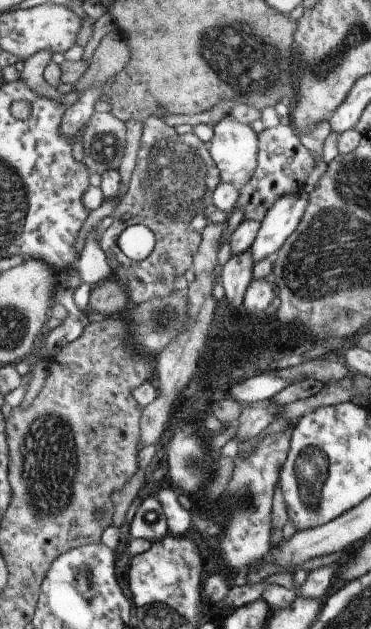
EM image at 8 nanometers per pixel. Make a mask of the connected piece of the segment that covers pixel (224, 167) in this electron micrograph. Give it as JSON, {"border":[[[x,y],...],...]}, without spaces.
{"border":[[[222,115],[214,125],[211,155],[219,166],[224,183],[235,184],[239,189],[255,176],[258,164],[258,133],[248,123]]]}

